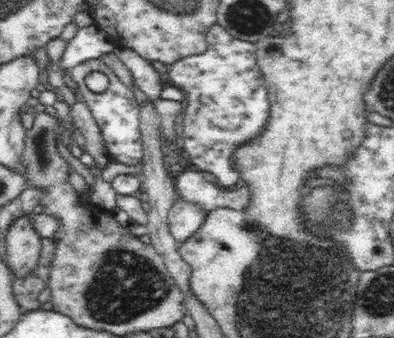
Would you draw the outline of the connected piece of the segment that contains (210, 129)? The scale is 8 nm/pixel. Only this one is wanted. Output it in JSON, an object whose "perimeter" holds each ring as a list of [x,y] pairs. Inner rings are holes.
{"perimeter":[[[217,22],[205,33],[207,50],[172,63],[169,78],[186,95],[182,133],[185,154],[191,164],[211,173],[220,184],[231,186],[240,176],[230,165],[234,150],[259,137],[268,121],[268,90],[256,62],[256,43],[235,38]]]}

